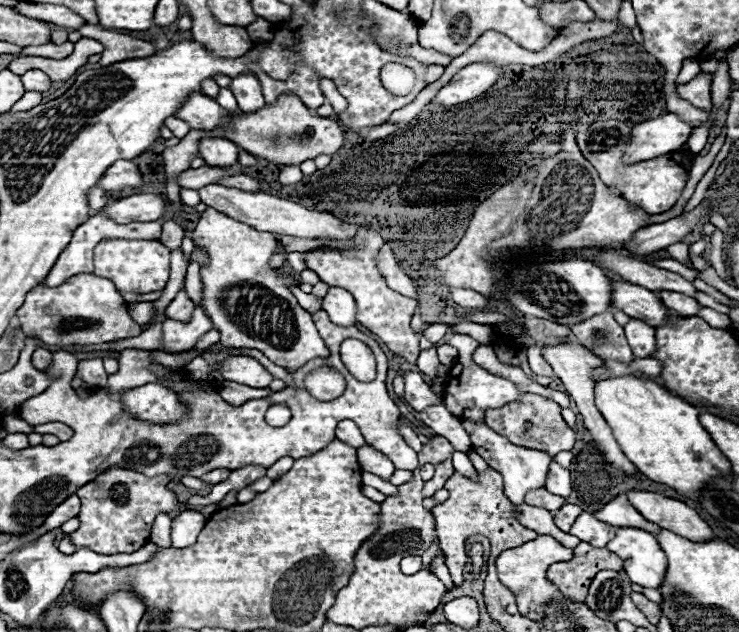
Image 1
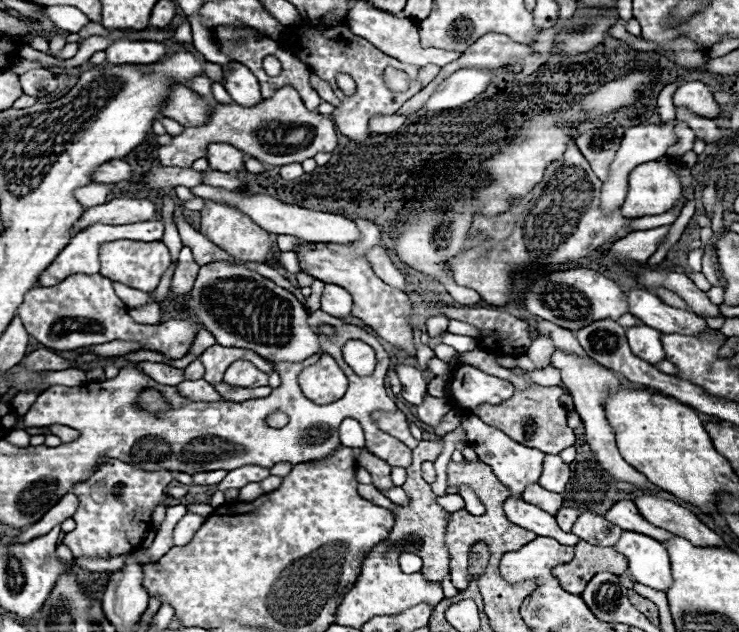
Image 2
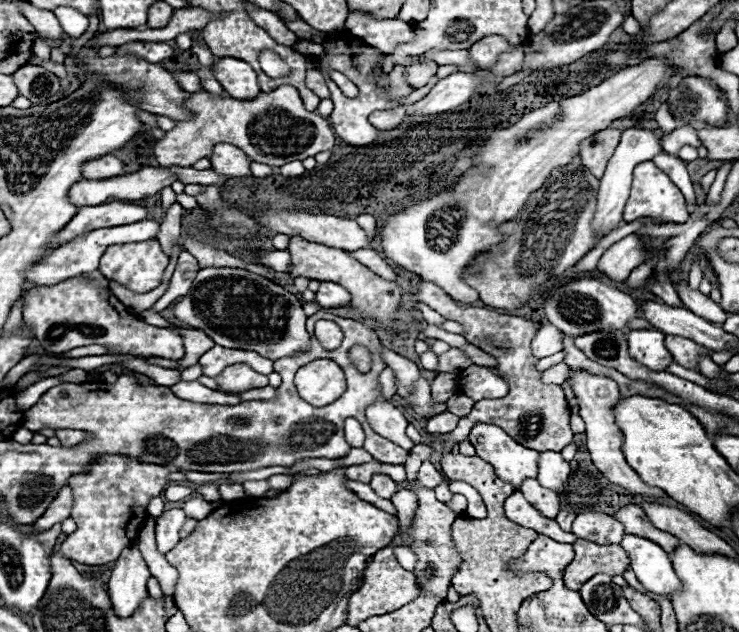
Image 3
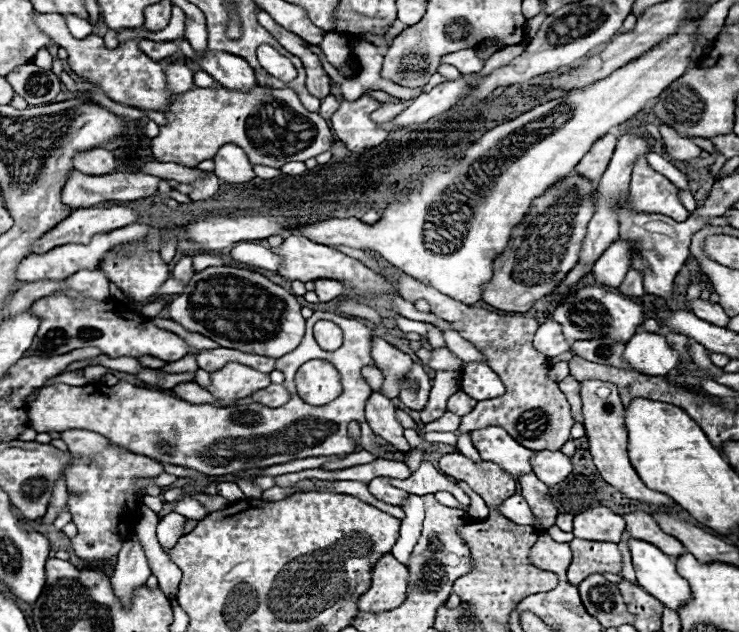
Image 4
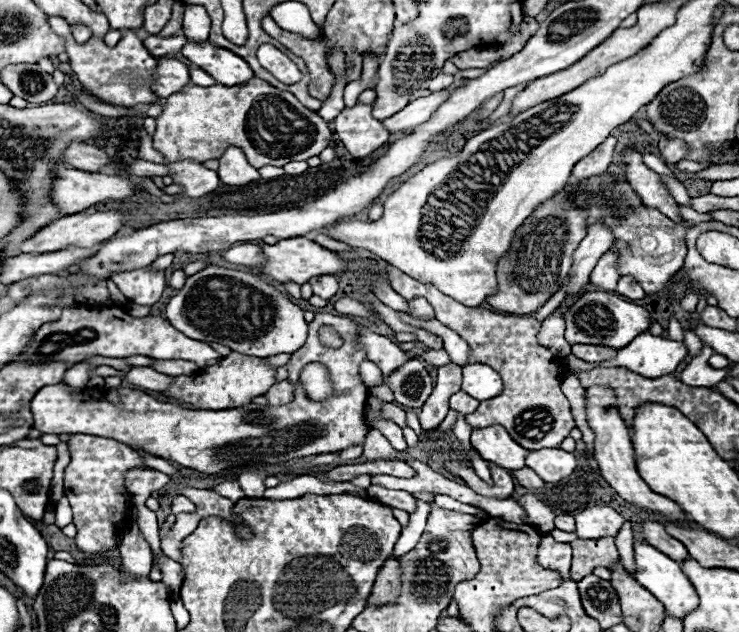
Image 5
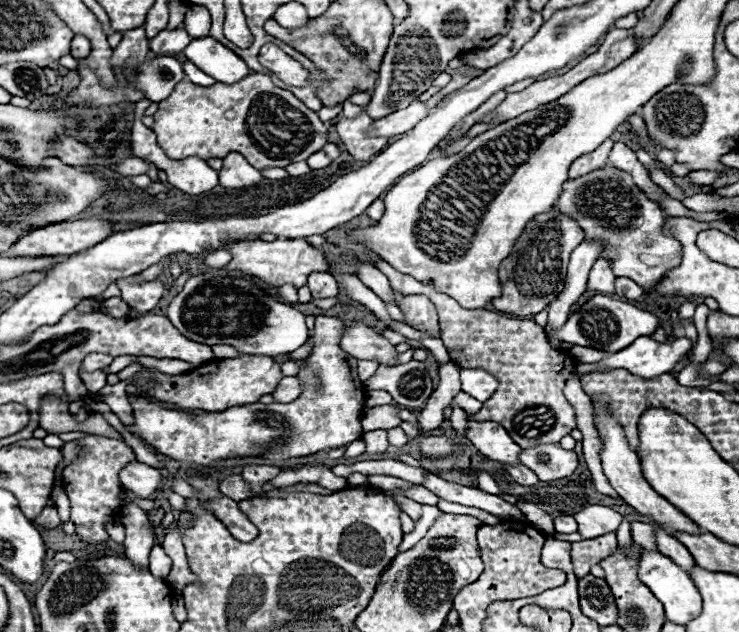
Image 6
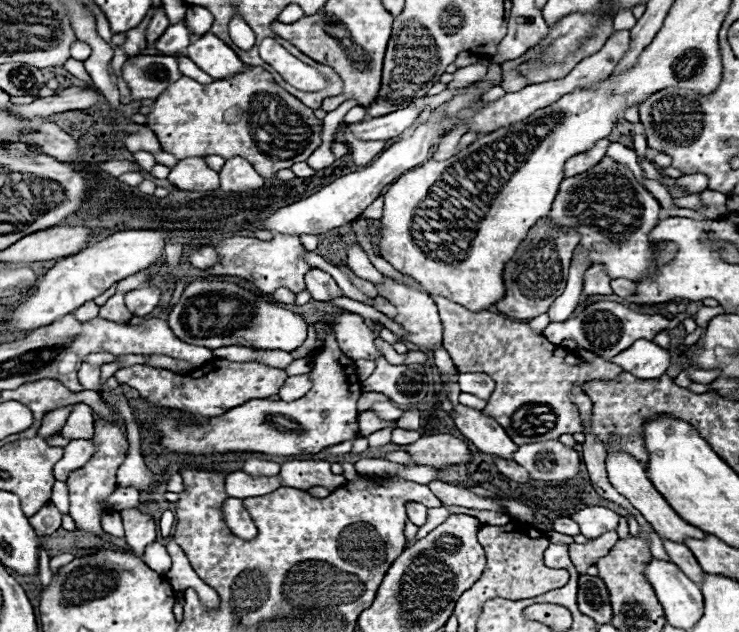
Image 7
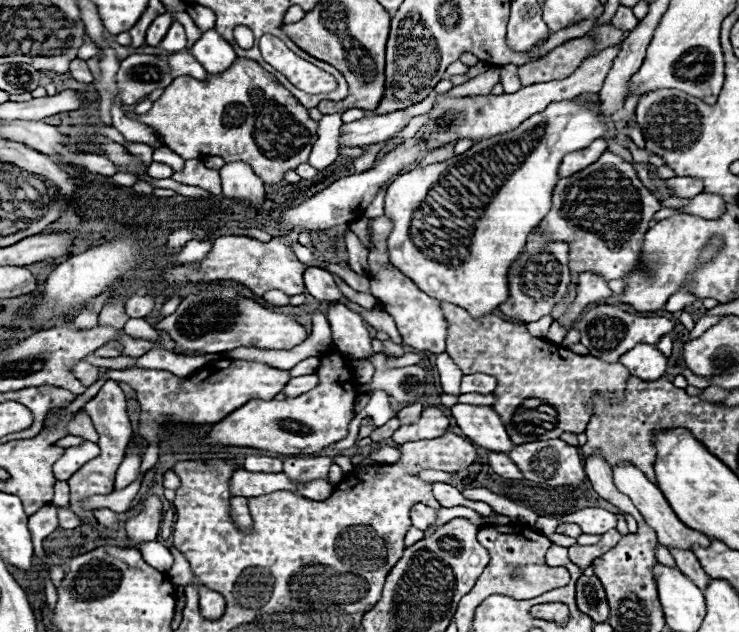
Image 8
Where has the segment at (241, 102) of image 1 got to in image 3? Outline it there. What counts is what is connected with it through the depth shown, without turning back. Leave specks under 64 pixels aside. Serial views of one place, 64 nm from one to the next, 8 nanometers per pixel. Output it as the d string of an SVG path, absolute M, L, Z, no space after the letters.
M218 58L212 72L222 88L236 100L252 100L260 92L254 70L238 58Z

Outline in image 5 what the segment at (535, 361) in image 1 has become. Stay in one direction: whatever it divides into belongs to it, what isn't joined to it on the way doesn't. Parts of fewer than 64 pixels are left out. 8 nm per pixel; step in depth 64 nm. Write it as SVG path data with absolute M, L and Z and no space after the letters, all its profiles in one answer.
M556 308L544 322L538 332L538 342L558 358L570 354L570 344L564 340L564 320L560 318L562 310Z

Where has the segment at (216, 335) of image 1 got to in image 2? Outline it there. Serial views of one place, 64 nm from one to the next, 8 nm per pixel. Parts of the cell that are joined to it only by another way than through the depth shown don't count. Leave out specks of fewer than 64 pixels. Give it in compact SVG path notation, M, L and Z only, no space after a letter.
M202 329L196 335L193 347L183 358L178 360L168 360L166 364L175 368L184 369L188 364L194 361L195 358L200 356L203 351L214 344L216 344L216 340L213 335L209 331Z

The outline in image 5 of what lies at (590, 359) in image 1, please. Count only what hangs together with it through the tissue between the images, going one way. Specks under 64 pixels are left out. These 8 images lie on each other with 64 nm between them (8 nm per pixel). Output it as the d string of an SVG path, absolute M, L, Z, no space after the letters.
M590 386L586 388L586 416L588 416L588 424L594 432L594 458L598 462L600 474L604 476L604 480L628 502L656 512L660 516L664 516L666 520L674 520L674 522L682 522L684 520L684 512L680 510L680 506L676 502L672 502L670 498L656 494L648 488L648 484L640 478L638 470L636 470L636 462L634 462L634 450L630 444L630 436L628 436L628 428L618 412L616 406L616 396L612 388L606 386Z

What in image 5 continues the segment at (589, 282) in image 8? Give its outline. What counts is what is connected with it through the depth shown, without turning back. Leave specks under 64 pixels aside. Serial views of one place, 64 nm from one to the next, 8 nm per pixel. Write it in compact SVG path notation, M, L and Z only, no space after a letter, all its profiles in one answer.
M608 250L608 252L598 260L598 264L594 266L594 270L592 270L592 274L590 274L590 282L592 282L594 286L598 286L600 290L608 290L608 292L616 290L616 284L618 284L620 276L622 276L622 274L618 272L618 260L620 260L618 252L616 252L616 250Z

